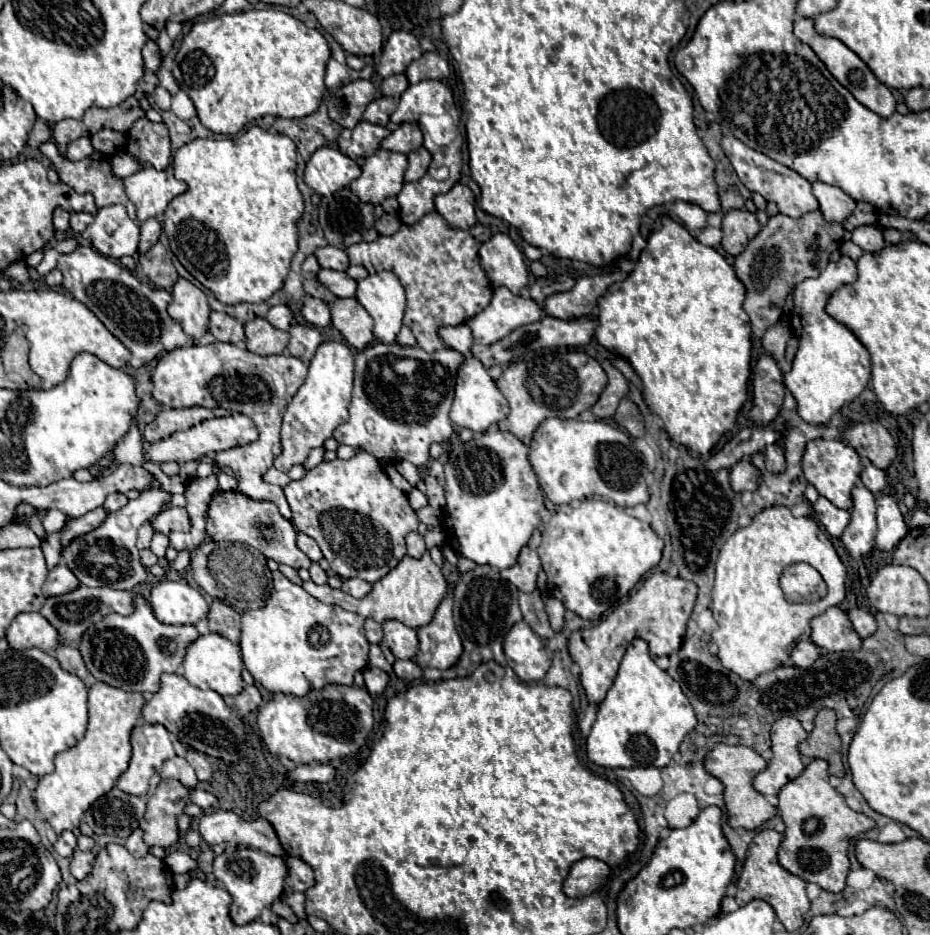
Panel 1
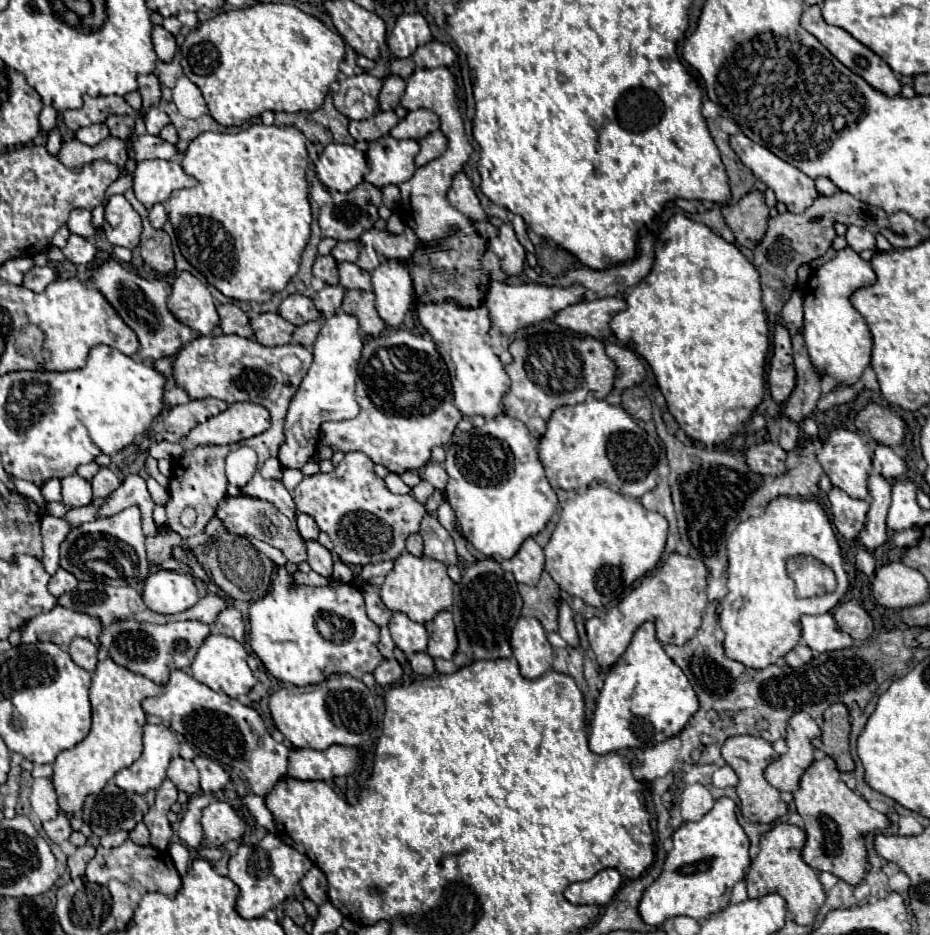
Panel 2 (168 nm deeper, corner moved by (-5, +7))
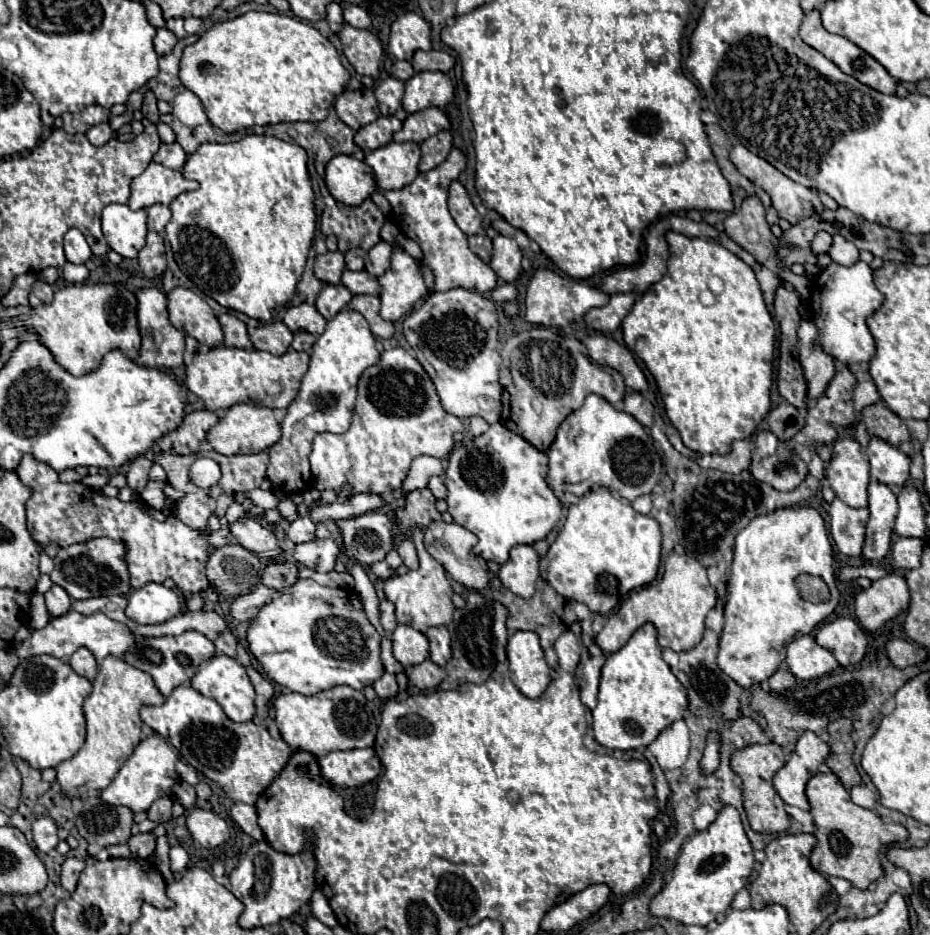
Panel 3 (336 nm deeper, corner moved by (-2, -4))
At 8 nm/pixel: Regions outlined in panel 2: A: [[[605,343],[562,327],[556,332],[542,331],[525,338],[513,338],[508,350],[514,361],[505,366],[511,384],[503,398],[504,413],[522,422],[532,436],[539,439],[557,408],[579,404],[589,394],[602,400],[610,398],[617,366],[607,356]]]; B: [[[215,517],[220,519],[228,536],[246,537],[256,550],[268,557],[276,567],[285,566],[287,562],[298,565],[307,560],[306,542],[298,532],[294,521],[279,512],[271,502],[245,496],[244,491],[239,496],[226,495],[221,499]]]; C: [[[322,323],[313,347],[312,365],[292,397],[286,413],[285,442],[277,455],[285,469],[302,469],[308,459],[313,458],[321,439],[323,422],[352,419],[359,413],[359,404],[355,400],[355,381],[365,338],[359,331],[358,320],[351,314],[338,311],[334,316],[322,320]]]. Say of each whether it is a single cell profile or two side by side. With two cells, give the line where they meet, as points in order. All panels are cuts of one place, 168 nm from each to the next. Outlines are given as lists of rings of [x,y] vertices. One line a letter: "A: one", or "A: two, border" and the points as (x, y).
A: one
B: two, border (245, 536), (251, 535), (269, 543), (287, 561)
C: one

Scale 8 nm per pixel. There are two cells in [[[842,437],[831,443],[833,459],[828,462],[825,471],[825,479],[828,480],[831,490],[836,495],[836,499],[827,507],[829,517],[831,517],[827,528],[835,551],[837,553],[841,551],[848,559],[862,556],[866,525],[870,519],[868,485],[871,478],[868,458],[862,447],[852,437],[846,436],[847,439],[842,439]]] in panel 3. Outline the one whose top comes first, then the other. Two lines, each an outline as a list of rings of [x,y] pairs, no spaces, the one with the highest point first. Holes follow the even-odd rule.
[[[842,437],[831,443],[833,459],[826,466],[825,479],[843,503],[853,508],[868,508],[871,480],[868,458],[857,441]]]
[[[836,498],[828,505],[831,520],[827,526],[835,551],[843,553],[845,558],[862,556],[866,525],[870,519],[868,508],[853,508]]]

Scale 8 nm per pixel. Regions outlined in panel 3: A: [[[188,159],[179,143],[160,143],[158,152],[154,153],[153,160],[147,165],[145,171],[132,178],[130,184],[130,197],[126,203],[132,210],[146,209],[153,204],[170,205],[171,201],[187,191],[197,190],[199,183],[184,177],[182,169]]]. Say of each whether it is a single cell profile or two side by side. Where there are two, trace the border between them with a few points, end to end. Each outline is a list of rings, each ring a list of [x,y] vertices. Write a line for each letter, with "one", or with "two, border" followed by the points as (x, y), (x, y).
A: two, border (153, 160), (167, 166), (181, 170)

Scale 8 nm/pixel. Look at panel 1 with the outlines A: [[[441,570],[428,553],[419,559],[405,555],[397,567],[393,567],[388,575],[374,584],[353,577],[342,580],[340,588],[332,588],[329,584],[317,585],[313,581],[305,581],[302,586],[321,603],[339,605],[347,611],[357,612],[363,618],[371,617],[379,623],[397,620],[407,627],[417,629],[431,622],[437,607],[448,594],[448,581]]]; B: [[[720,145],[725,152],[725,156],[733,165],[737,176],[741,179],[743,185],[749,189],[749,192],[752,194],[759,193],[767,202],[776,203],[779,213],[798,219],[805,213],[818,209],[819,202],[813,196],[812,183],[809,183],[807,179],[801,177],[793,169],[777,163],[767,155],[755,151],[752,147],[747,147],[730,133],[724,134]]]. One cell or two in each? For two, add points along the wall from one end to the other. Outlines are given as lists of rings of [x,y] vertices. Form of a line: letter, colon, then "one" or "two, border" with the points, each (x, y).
A: two, border (373, 584), (370, 591), (360, 598), (353, 597), (339, 588)
B: one

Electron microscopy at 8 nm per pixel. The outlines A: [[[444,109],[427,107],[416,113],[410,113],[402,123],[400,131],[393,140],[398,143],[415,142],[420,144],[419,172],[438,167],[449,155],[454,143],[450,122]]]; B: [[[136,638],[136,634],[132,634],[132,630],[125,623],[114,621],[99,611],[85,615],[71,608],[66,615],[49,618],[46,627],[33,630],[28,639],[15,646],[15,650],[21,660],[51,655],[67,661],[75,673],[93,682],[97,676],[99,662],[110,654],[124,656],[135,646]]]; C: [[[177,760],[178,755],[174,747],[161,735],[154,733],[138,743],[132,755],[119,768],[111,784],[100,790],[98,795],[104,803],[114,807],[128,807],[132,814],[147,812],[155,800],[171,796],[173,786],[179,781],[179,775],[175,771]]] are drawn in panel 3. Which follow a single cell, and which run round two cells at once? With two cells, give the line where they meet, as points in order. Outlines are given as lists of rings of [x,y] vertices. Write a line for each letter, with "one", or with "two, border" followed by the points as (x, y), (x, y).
A: two, border (449, 130), (439, 130), (425, 138), (420, 144)
B: two, border (66, 660), (80, 646), (84, 646), (98, 662)
C: one

